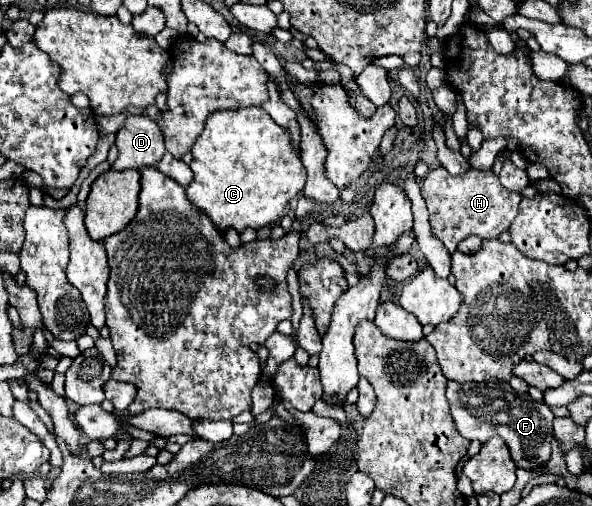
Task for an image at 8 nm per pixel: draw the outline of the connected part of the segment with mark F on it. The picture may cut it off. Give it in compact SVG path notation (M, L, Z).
M447 382L447 400L457 430L467 440L479 440L481 444L493 436L501 436L517 466L527 470L539 470L551 456L553 436L553 412L547 404L533 400L527 392L515 392L509 384L477 384L477 382Z

